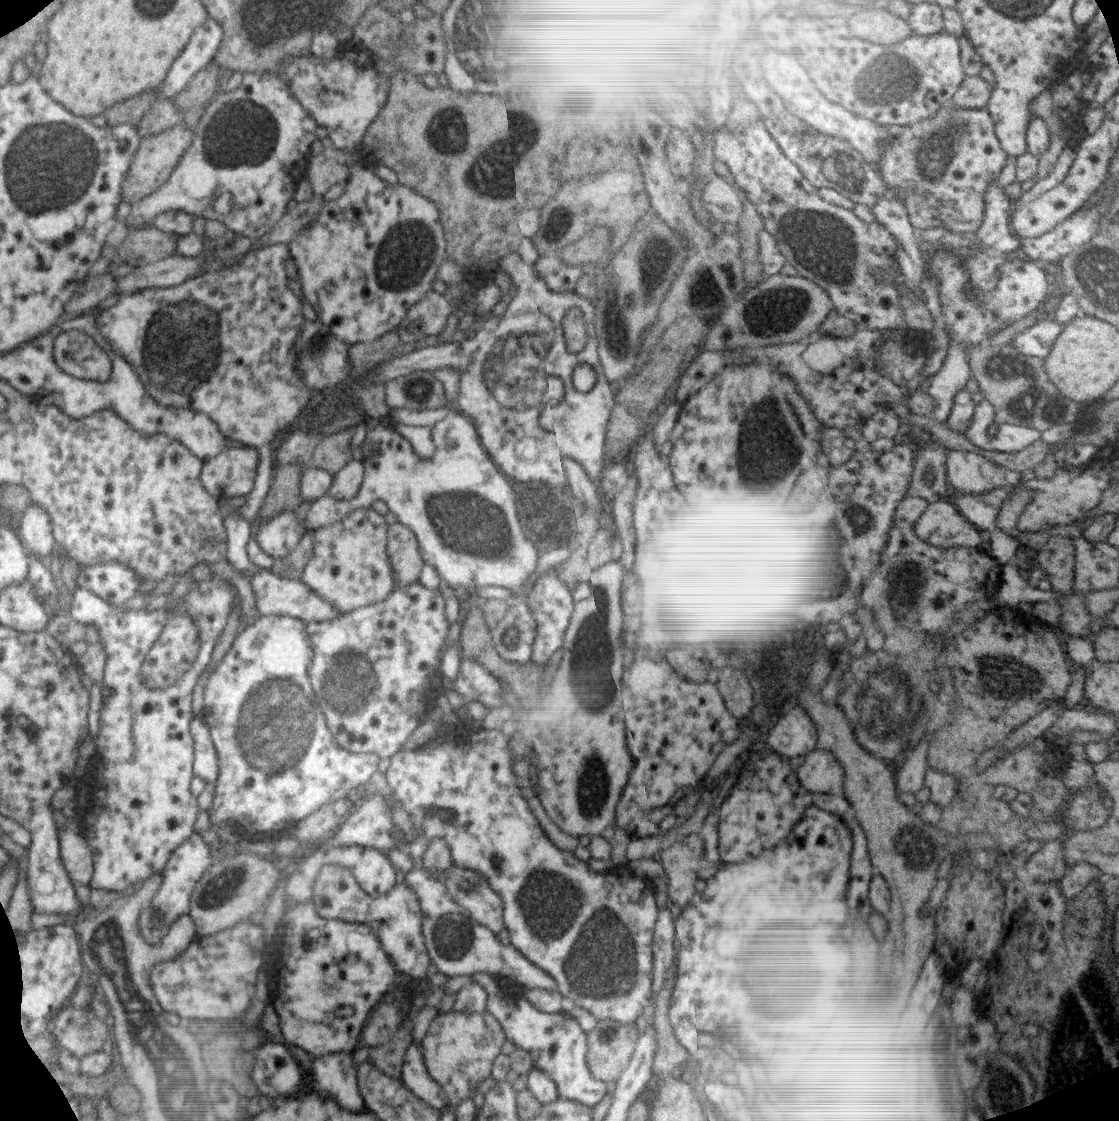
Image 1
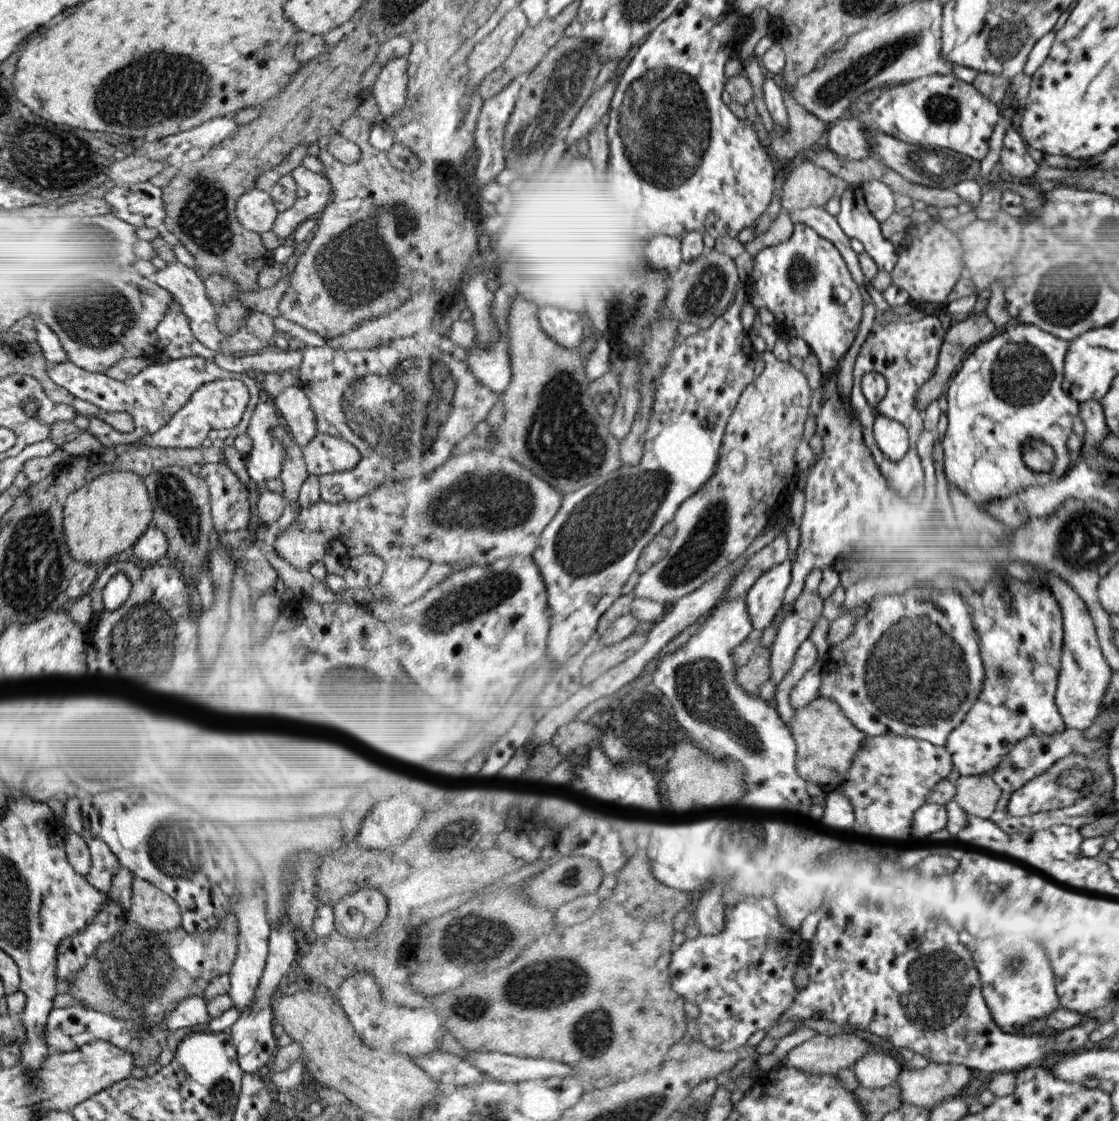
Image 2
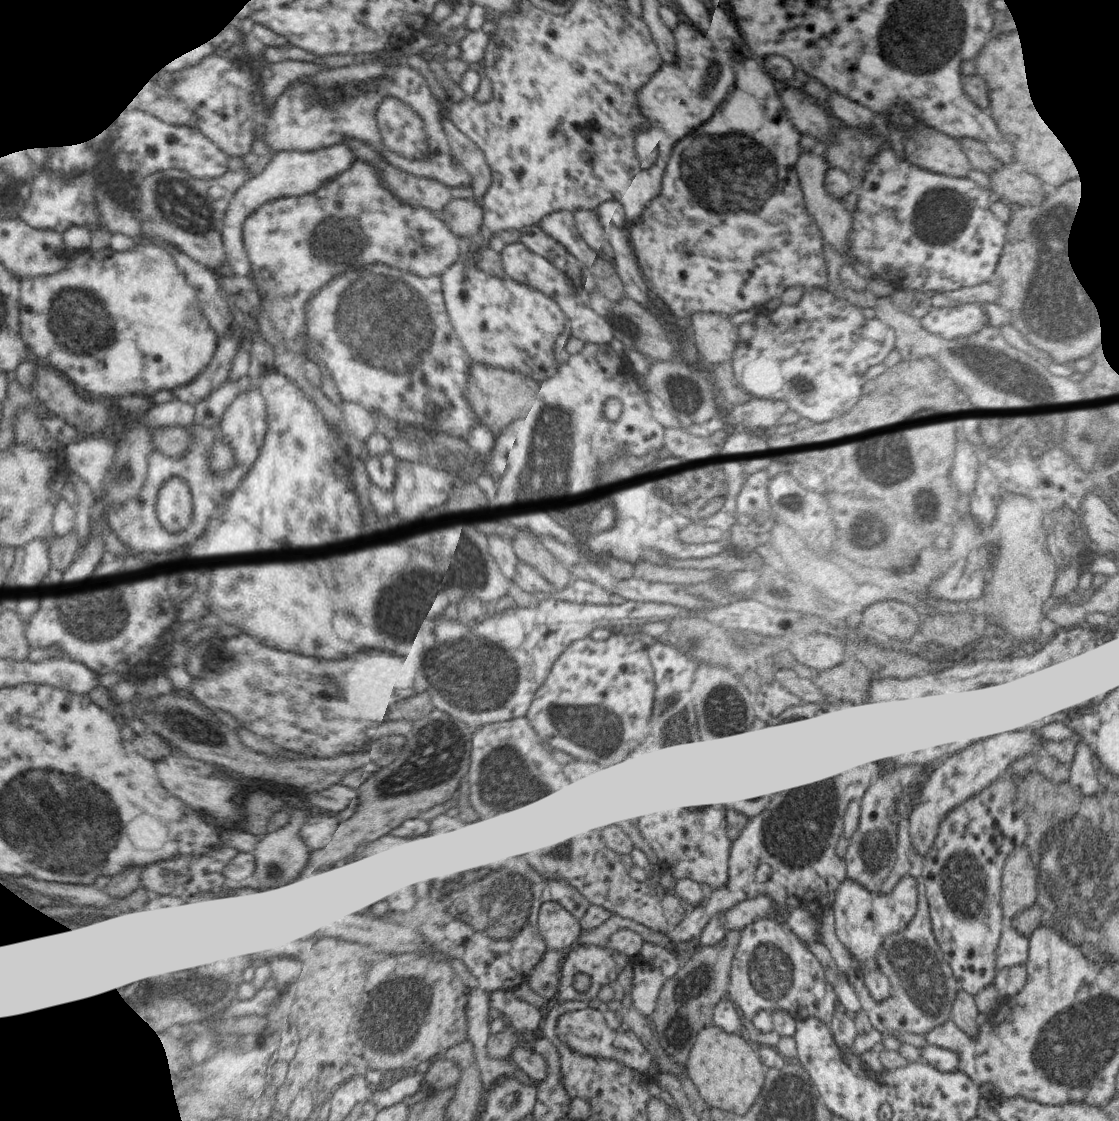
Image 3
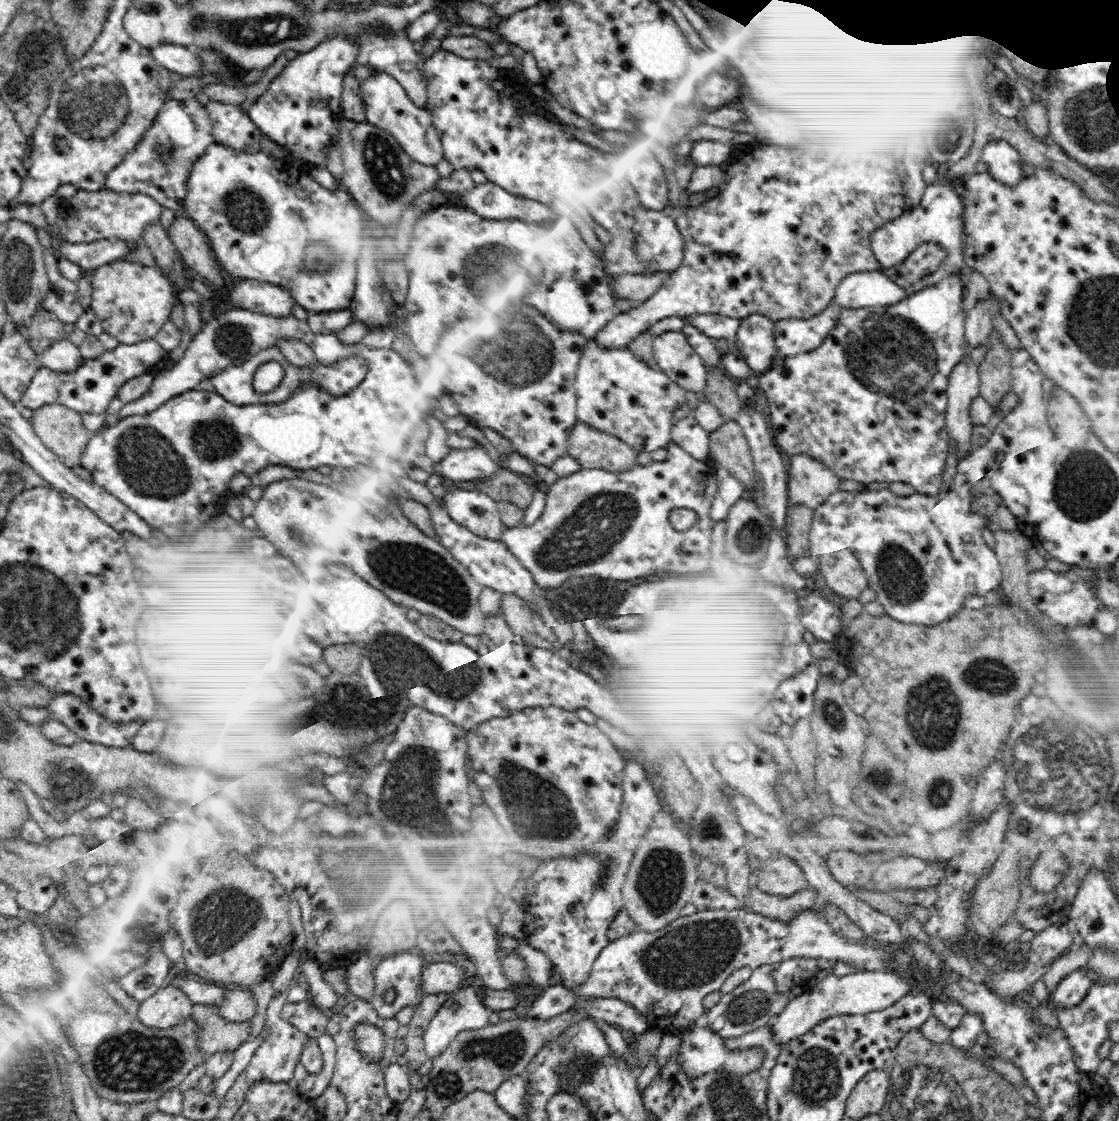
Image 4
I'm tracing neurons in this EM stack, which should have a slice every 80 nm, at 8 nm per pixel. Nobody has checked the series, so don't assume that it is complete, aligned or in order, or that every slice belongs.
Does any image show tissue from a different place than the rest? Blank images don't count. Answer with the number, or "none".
none

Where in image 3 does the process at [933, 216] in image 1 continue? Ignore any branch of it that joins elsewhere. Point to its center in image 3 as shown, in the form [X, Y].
[922, 983]

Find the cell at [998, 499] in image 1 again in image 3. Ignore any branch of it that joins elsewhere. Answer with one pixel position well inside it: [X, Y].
[598, 961]

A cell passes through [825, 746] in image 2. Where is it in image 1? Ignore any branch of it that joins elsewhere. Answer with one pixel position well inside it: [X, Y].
[405, 561]

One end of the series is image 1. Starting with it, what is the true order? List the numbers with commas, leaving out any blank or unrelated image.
1, 4, 3, 2

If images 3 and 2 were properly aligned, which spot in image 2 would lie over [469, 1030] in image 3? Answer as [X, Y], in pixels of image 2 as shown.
[290, 319]

